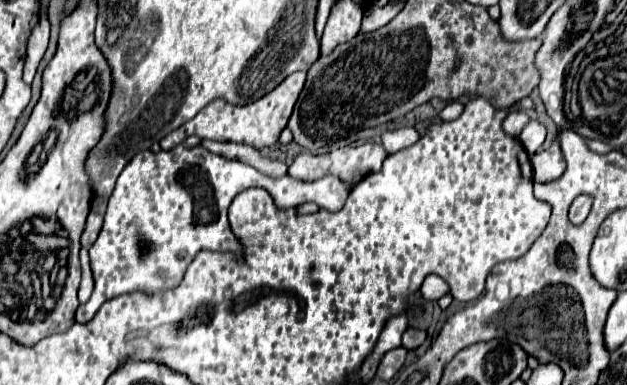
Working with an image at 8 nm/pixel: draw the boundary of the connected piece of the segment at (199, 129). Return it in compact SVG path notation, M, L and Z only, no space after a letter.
M297 71L291 77L287 77L281 85L277 85L271 93L267 93L265 97L249 103L249 105L231 105L223 99L215 99L209 105L205 105L205 109L199 111L199 115L187 123L183 123L179 129L175 129L173 133L165 135L159 145L161 149L173 149L175 145L179 145L181 141L185 141L189 135L199 135L203 139L213 139L213 141L231 141L231 143L247 143L255 149L261 147L269 147L275 145L279 141L281 131L285 129L293 105L303 89L303 81L305 81L305 73Z

